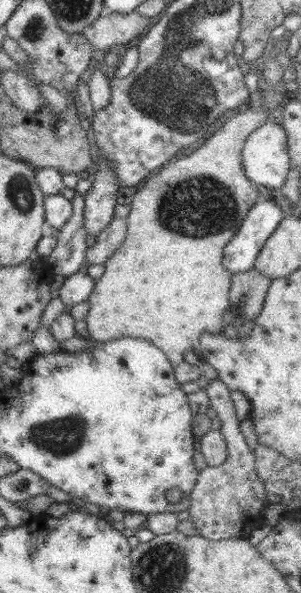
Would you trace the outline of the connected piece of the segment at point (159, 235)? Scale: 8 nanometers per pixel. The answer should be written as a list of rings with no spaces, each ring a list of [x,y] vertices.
[[[251,104],[245,112],[230,113],[233,116],[230,115],[193,153],[186,157],[181,155],[181,160],[171,161],[173,164],[165,164],[138,186],[130,203],[131,212],[126,218],[125,241],[104,262],[105,271],[89,295],[89,310],[84,319],[90,338],[96,342],[106,343],[125,336],[153,342],[172,363],[176,381],[185,387],[195,385],[203,373],[203,367],[187,362],[185,352],[197,349],[203,333],[216,335],[222,332],[221,324],[229,306],[232,279],[232,273],[224,267],[222,261],[224,246],[237,234],[250,208],[264,194],[258,185],[245,176],[242,150],[247,136],[265,124],[269,116],[261,108],[254,108]]]

